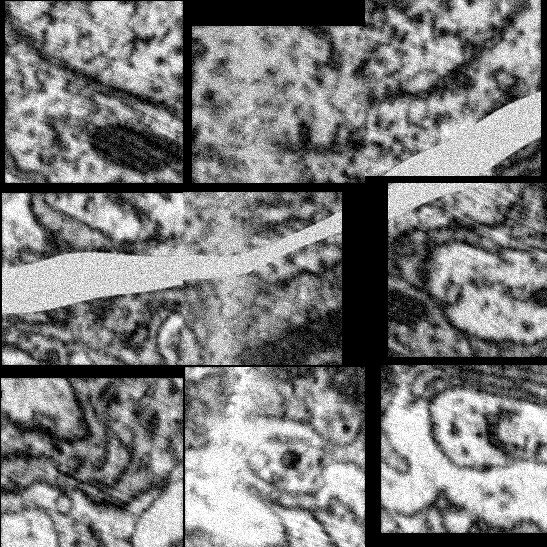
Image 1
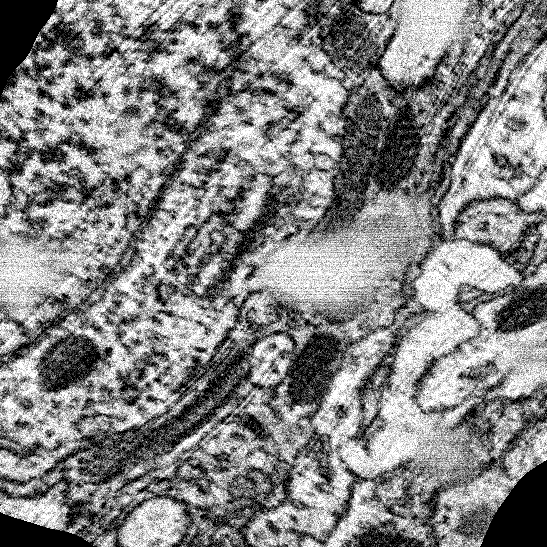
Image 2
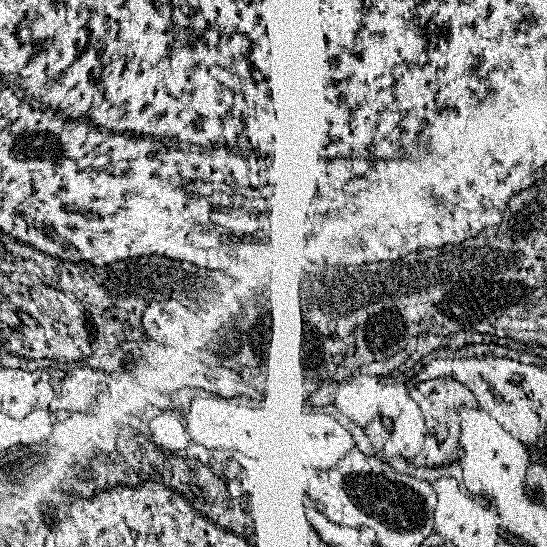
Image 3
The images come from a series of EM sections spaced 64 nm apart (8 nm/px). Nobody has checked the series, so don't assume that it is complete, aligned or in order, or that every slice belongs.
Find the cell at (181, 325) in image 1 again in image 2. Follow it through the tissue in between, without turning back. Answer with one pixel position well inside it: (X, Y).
(270, 360)

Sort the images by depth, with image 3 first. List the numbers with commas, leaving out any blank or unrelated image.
3, 2, 1

